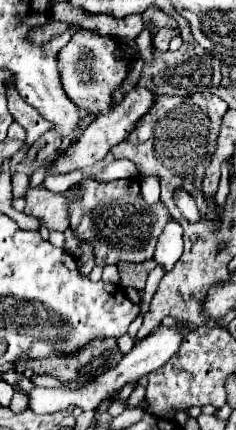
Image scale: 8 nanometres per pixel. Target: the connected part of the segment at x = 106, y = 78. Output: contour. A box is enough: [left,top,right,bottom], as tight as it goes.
[58,30,128,116]

